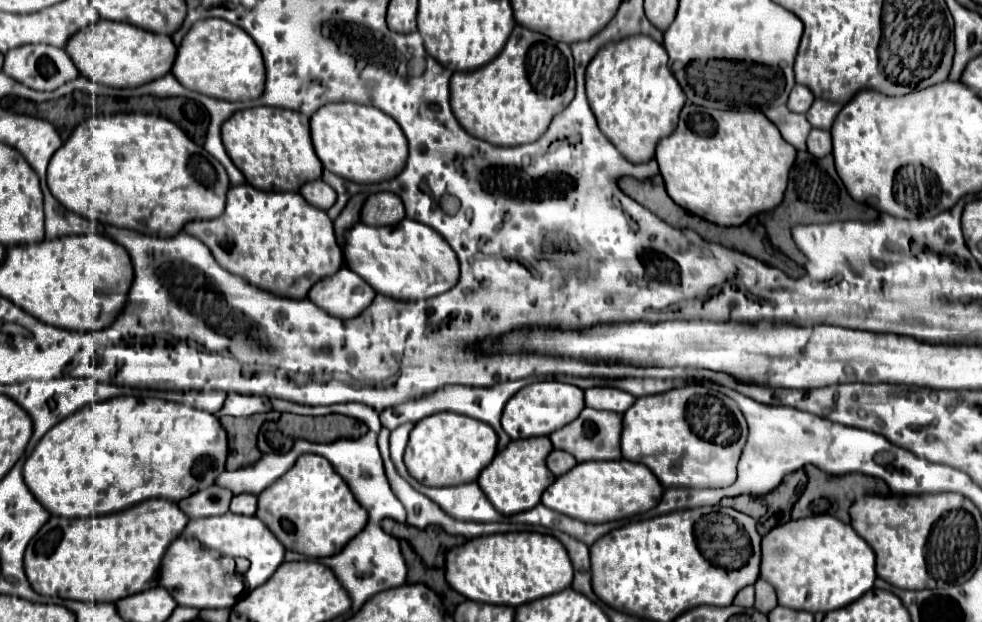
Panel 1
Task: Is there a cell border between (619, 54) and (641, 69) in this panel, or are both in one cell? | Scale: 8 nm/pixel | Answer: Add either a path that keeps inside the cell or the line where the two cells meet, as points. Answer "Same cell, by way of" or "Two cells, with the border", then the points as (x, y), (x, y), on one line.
Same cell, by way of (639, 64)

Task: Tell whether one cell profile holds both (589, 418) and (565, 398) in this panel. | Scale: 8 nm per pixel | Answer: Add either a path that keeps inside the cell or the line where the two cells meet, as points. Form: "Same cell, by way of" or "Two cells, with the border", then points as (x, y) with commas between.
Two cells, with the border (550, 437), (550, 434), (553, 434), (556, 430), (560, 430), (560, 428), (576, 420), (579, 413), (585, 407)

